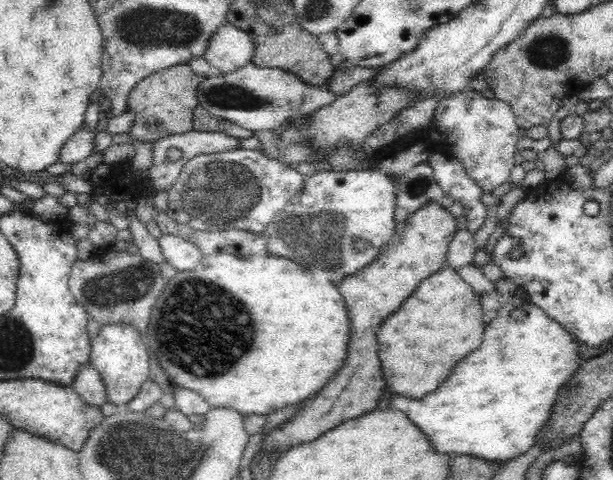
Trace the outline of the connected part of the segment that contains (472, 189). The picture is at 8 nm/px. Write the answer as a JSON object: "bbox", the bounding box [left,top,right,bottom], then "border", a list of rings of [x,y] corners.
{"bbox":[428,153,488,234],"border":[[[431,153],[428,165],[432,167],[434,178],[447,197],[453,198],[464,207],[466,229],[470,234],[484,224],[488,207],[482,203],[480,185],[468,177],[463,164],[453,156]]]}

